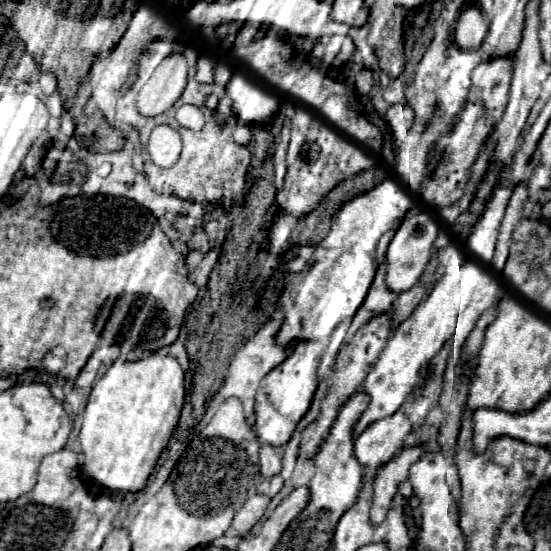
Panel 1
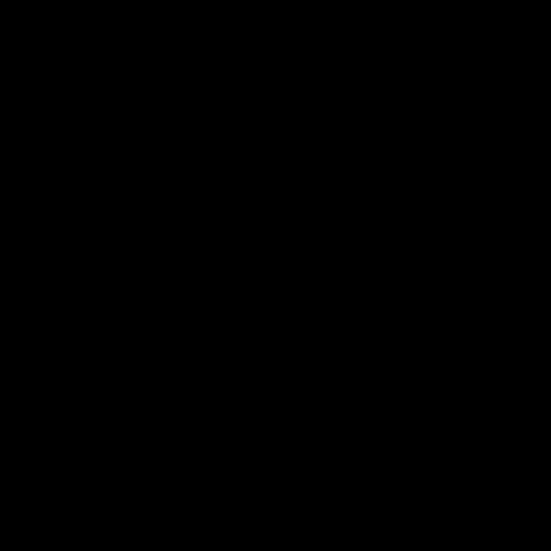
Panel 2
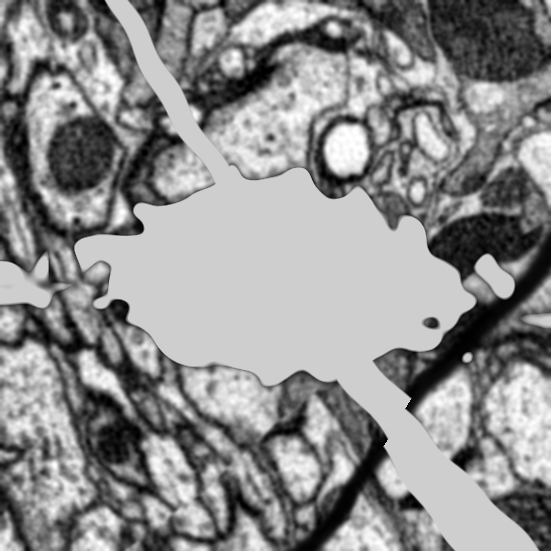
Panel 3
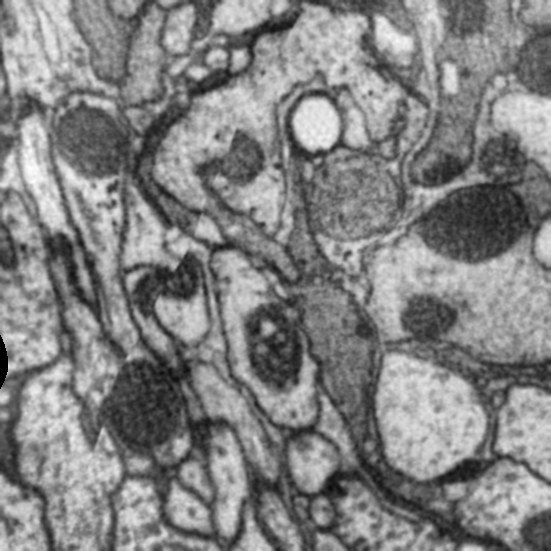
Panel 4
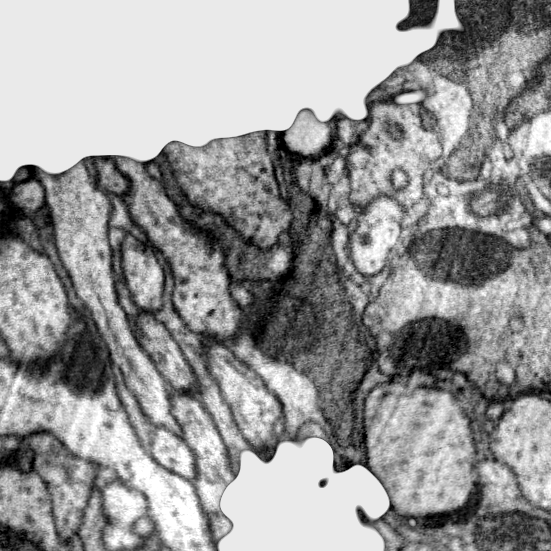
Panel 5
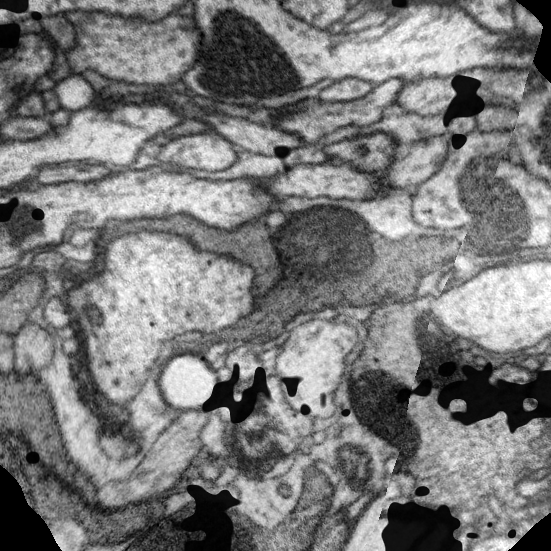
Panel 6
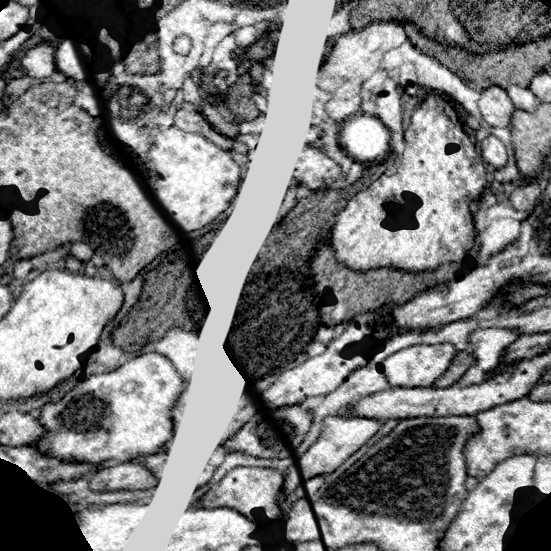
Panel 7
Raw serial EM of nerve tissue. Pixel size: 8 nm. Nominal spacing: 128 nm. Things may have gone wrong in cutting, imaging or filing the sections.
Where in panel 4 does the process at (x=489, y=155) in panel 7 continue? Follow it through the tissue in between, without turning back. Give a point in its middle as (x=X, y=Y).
(x=217, y=59)

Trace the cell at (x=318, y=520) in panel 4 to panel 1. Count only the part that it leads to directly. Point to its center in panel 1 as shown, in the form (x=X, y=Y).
(x=268, y=461)

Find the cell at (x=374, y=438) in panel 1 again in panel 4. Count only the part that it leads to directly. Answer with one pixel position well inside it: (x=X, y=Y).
(x=192, y=475)

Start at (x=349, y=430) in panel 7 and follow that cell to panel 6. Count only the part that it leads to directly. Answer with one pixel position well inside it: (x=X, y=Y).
(x=313, y=121)

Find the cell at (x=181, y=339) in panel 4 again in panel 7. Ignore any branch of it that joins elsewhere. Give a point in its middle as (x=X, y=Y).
(x=422, y=366)

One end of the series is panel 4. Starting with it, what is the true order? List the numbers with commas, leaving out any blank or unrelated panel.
4, 3, 1, 5, 6, 7

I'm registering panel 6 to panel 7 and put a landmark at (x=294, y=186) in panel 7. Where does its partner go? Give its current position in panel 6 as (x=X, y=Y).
(x=268, y=353)

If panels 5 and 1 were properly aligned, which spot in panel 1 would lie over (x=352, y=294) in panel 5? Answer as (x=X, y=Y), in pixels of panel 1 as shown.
(x=208, y=268)

